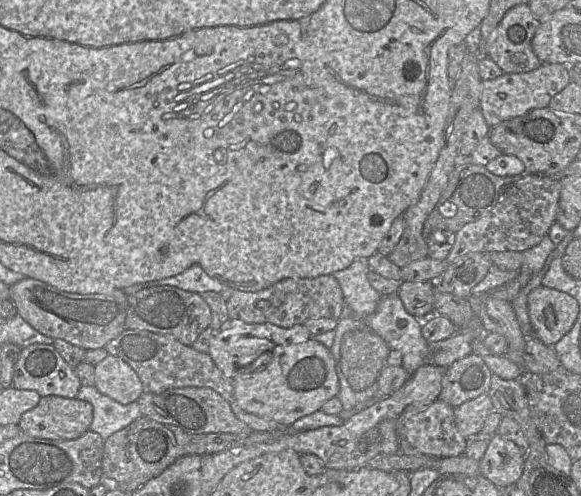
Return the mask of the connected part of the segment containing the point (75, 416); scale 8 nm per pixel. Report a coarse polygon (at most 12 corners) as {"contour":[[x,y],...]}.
{"contour":[[44,396],[18,425],[64,441],[90,430],[93,406]]}

